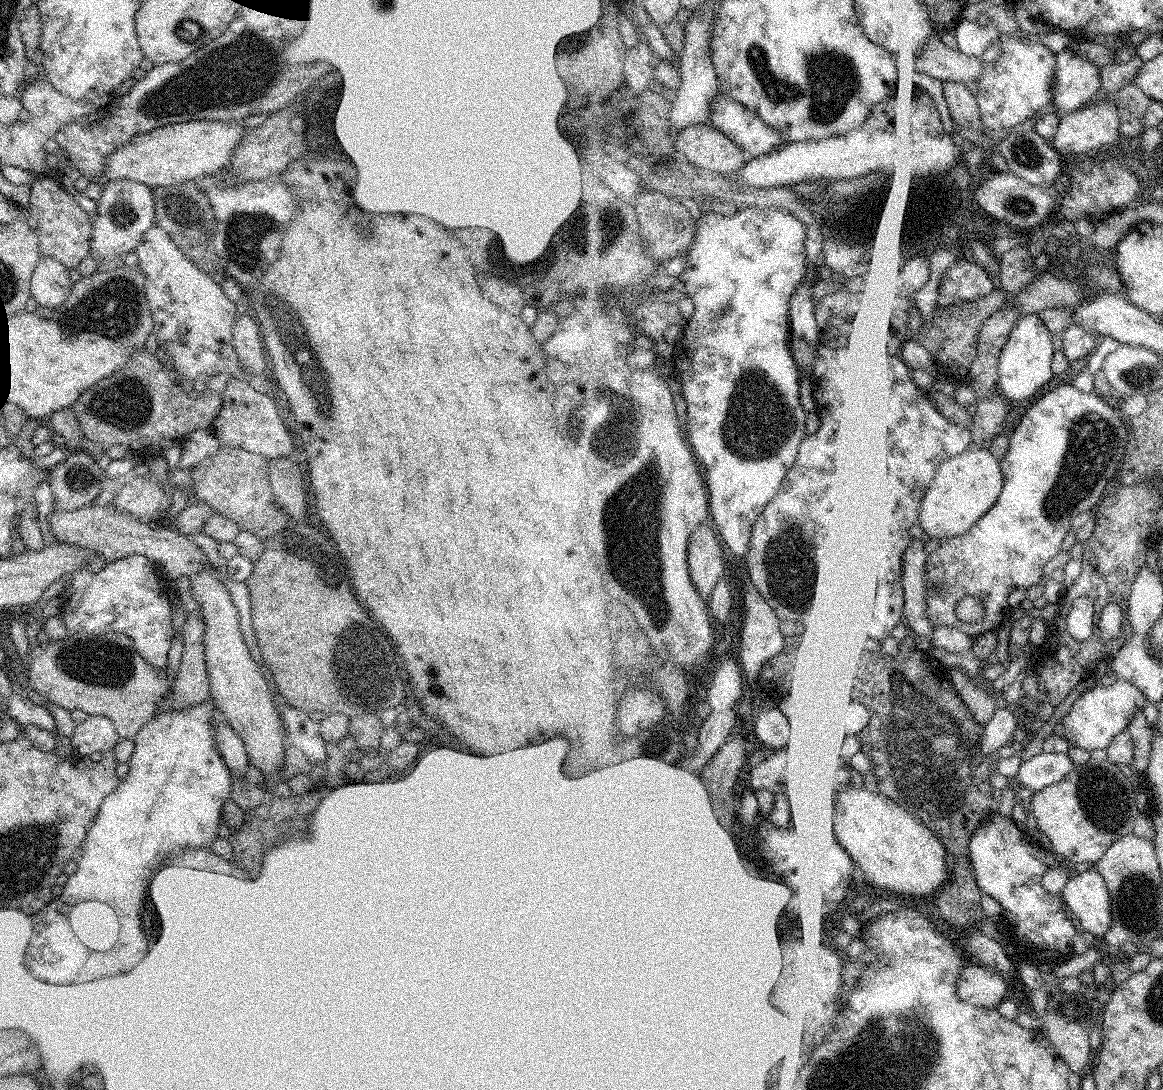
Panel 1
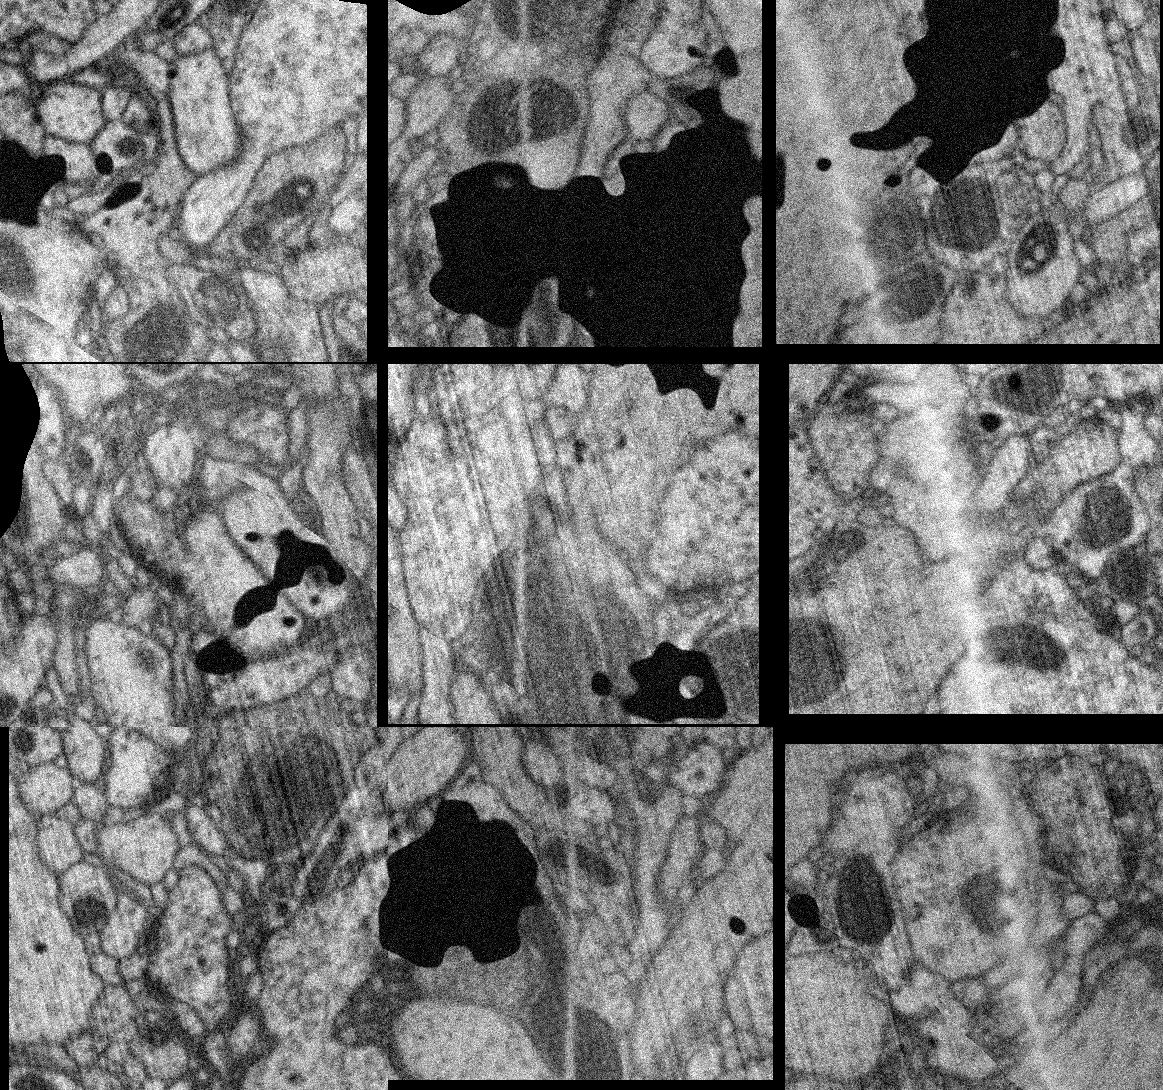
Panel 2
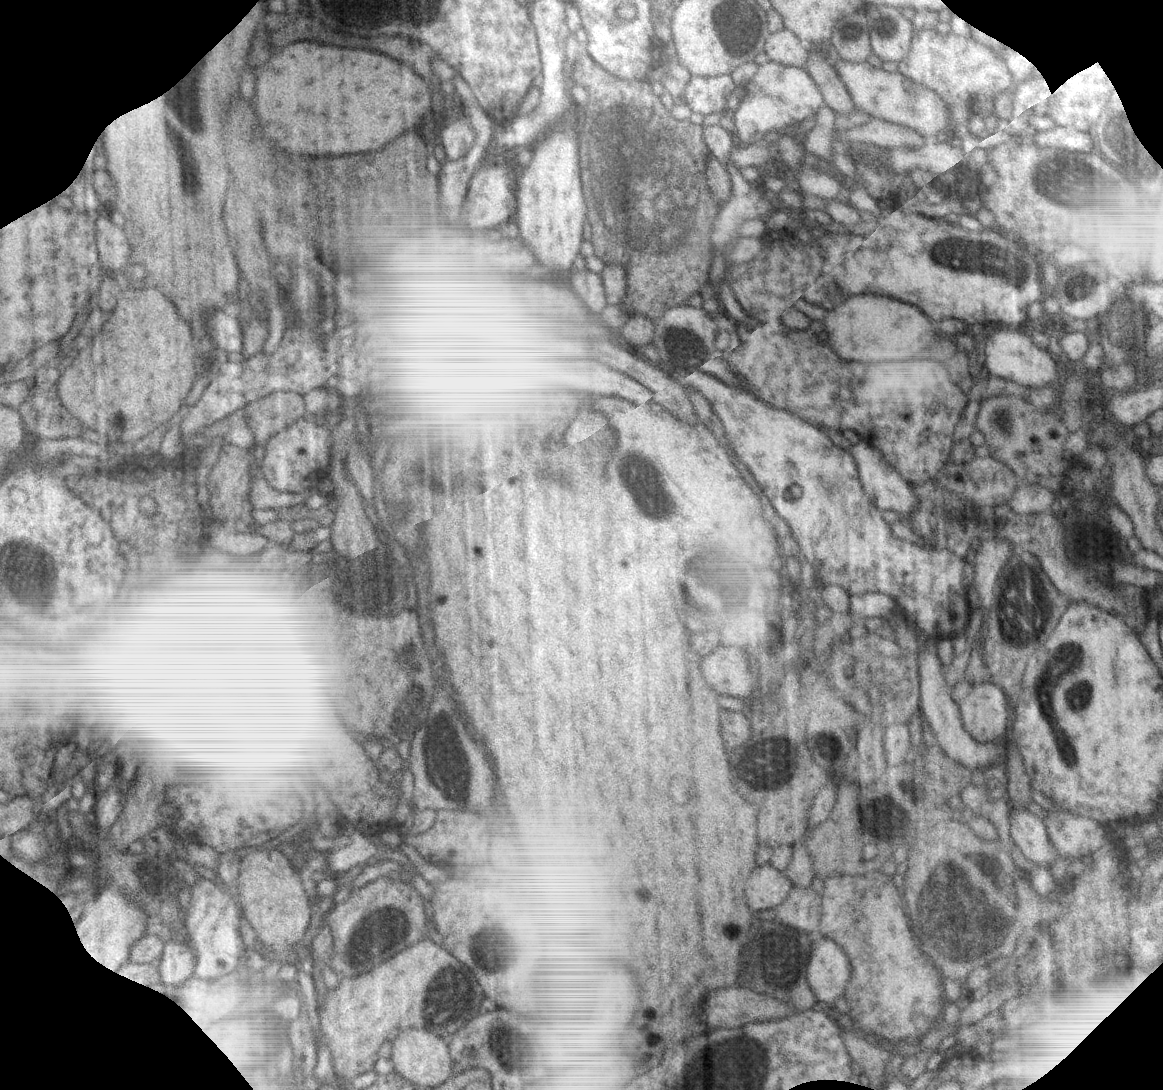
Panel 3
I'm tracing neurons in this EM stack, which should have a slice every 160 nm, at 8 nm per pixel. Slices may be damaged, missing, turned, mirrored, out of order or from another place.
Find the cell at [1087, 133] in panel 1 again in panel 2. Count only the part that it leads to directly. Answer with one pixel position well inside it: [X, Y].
[71, 162]

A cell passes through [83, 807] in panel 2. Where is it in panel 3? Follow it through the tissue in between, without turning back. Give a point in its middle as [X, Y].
[783, 47]

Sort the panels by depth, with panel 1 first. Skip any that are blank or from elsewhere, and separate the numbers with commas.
1, 3, 2

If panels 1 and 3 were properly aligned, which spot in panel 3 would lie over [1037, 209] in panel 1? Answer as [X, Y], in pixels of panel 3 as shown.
[1156, 461]

